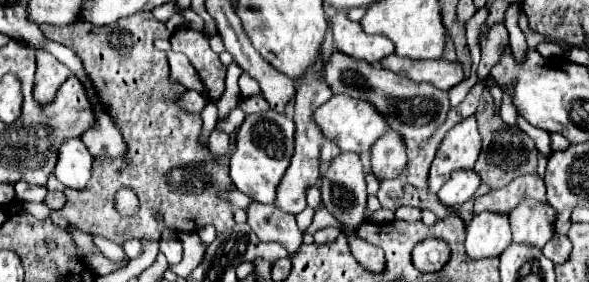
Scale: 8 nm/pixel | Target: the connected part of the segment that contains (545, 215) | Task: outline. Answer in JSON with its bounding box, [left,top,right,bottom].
[509,201,555,245]

